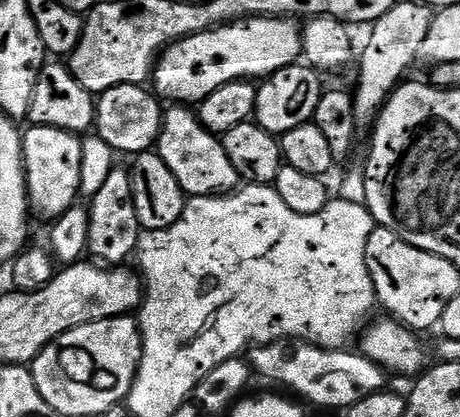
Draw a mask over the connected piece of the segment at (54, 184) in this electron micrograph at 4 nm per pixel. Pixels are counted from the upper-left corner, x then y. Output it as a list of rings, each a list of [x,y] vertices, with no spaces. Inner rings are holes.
[[[30,125],[21,135],[21,151],[25,161],[25,180],[29,187],[29,204],[34,215],[54,220],[68,212],[78,201],[77,193],[81,190],[81,165],[85,162],[85,150],[81,147],[82,139],[76,134],[47,128],[46,126]]]

